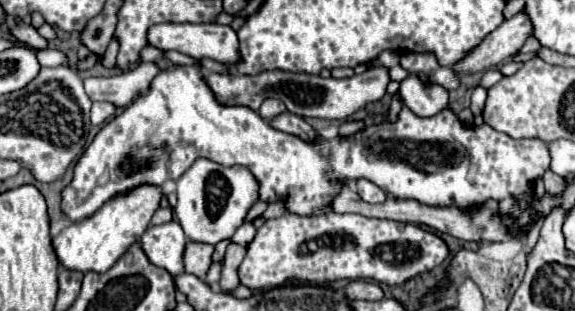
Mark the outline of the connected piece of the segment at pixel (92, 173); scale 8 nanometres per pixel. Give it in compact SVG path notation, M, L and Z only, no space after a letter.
M197 63L197 65L175 65L171 69L163 69L155 75L155 79L151 81L151 87L145 95L139 95L127 109L123 109L121 115L117 115L113 121L109 121L93 139L93 143L85 149L85 153L81 155L77 167L75 167L75 175L73 175L73 181L65 187L63 191L63 211L65 215L71 219L71 221L81 221L85 217L91 217L97 209L103 207L103 203L107 203L109 199L117 197L117 195L123 195L135 187L141 187L141 185L163 185L169 177L171 179L179 179L185 169L189 169L193 165L195 159L199 157L205 157L205 159L211 159L211 161L217 161L221 165L245 165L251 169L251 173L257 177L257 181L261 181L261 199L263 201L269 201L273 203L275 199L281 199L285 201L285 207L287 211L291 213L297 213L297 215L317 215L317 213L325 213L329 211L329 197L333 197L333 193L339 193L343 185L333 185L333 181L329 181L329 173L333 173L333 177L341 177L341 181L357 181L361 177L373 181L375 185L379 185L381 189L385 189L389 195L397 197L397 199L417 199L425 205L457 205L461 209L467 209L467 207L479 207L483 205L487 199L495 199L499 201L499 213L501 215L511 215L517 219L517 227L529 223L529 215L533 213L531 205L529 205L529 197L531 197L531 183L535 183L537 177L543 177L543 173L549 169L549 151L545 149L545 143L543 141L537 141L537 139L513 139L505 133L497 133L495 129L491 129L489 125L483 125L483 127L465 127L463 123L459 123L457 115L453 115L449 109L445 109L445 113L437 113L437 117L417 117L415 113L409 113L409 107L403 107L401 113L399 113L399 121L397 123L383 123L383 125L375 125L375 127L367 127L355 135L351 135L349 139L333 139L333 141L327 141L321 137L321 145L305 145L305 141L301 141L299 137L293 137L289 133L283 133L283 131L277 131L273 129L267 121L263 121L259 117L257 111L249 109L249 107L241 107L241 105L235 105L235 107L229 107L229 105L223 105L217 101L215 93L211 91L211 87L207 85L207 77L203 73L203 67Z

